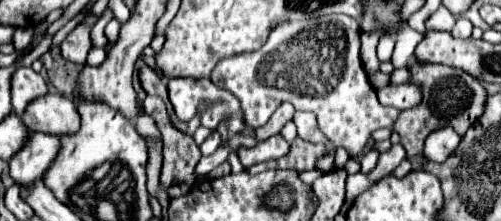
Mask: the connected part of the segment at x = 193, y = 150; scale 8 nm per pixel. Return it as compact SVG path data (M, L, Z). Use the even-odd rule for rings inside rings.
M148 97L148 115L156 121L162 143L164 143L164 165L162 165L162 187L172 187L178 183L186 183L192 187L198 181L194 167L198 165L202 153L194 139L182 131L178 131L166 113L166 105L160 97Z

